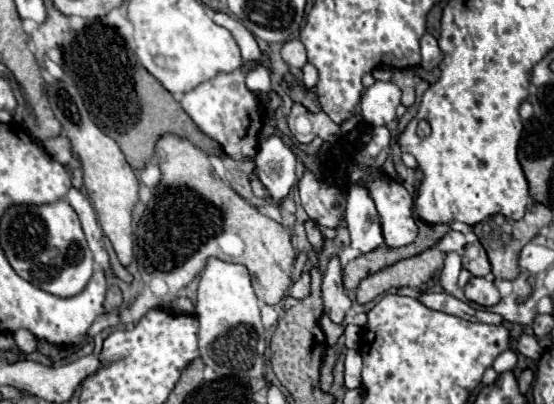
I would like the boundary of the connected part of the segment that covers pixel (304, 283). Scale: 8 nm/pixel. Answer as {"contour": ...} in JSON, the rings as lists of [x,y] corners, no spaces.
{"contour":[[[302,273],[300,279],[290,287],[290,295],[296,297],[296,299],[302,299],[310,293],[310,275],[308,273]]]}

